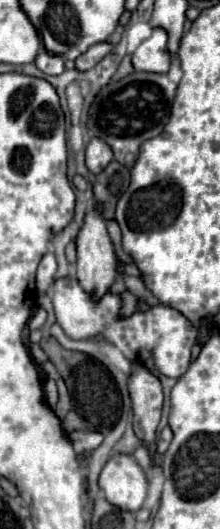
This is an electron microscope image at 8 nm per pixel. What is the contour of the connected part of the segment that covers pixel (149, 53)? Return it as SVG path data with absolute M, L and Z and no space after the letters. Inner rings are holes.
M154 28L152 36L144 40L132 54L132 64L138 72L166 74L170 62L172 56L168 52L168 32L164 32L164 28Z

